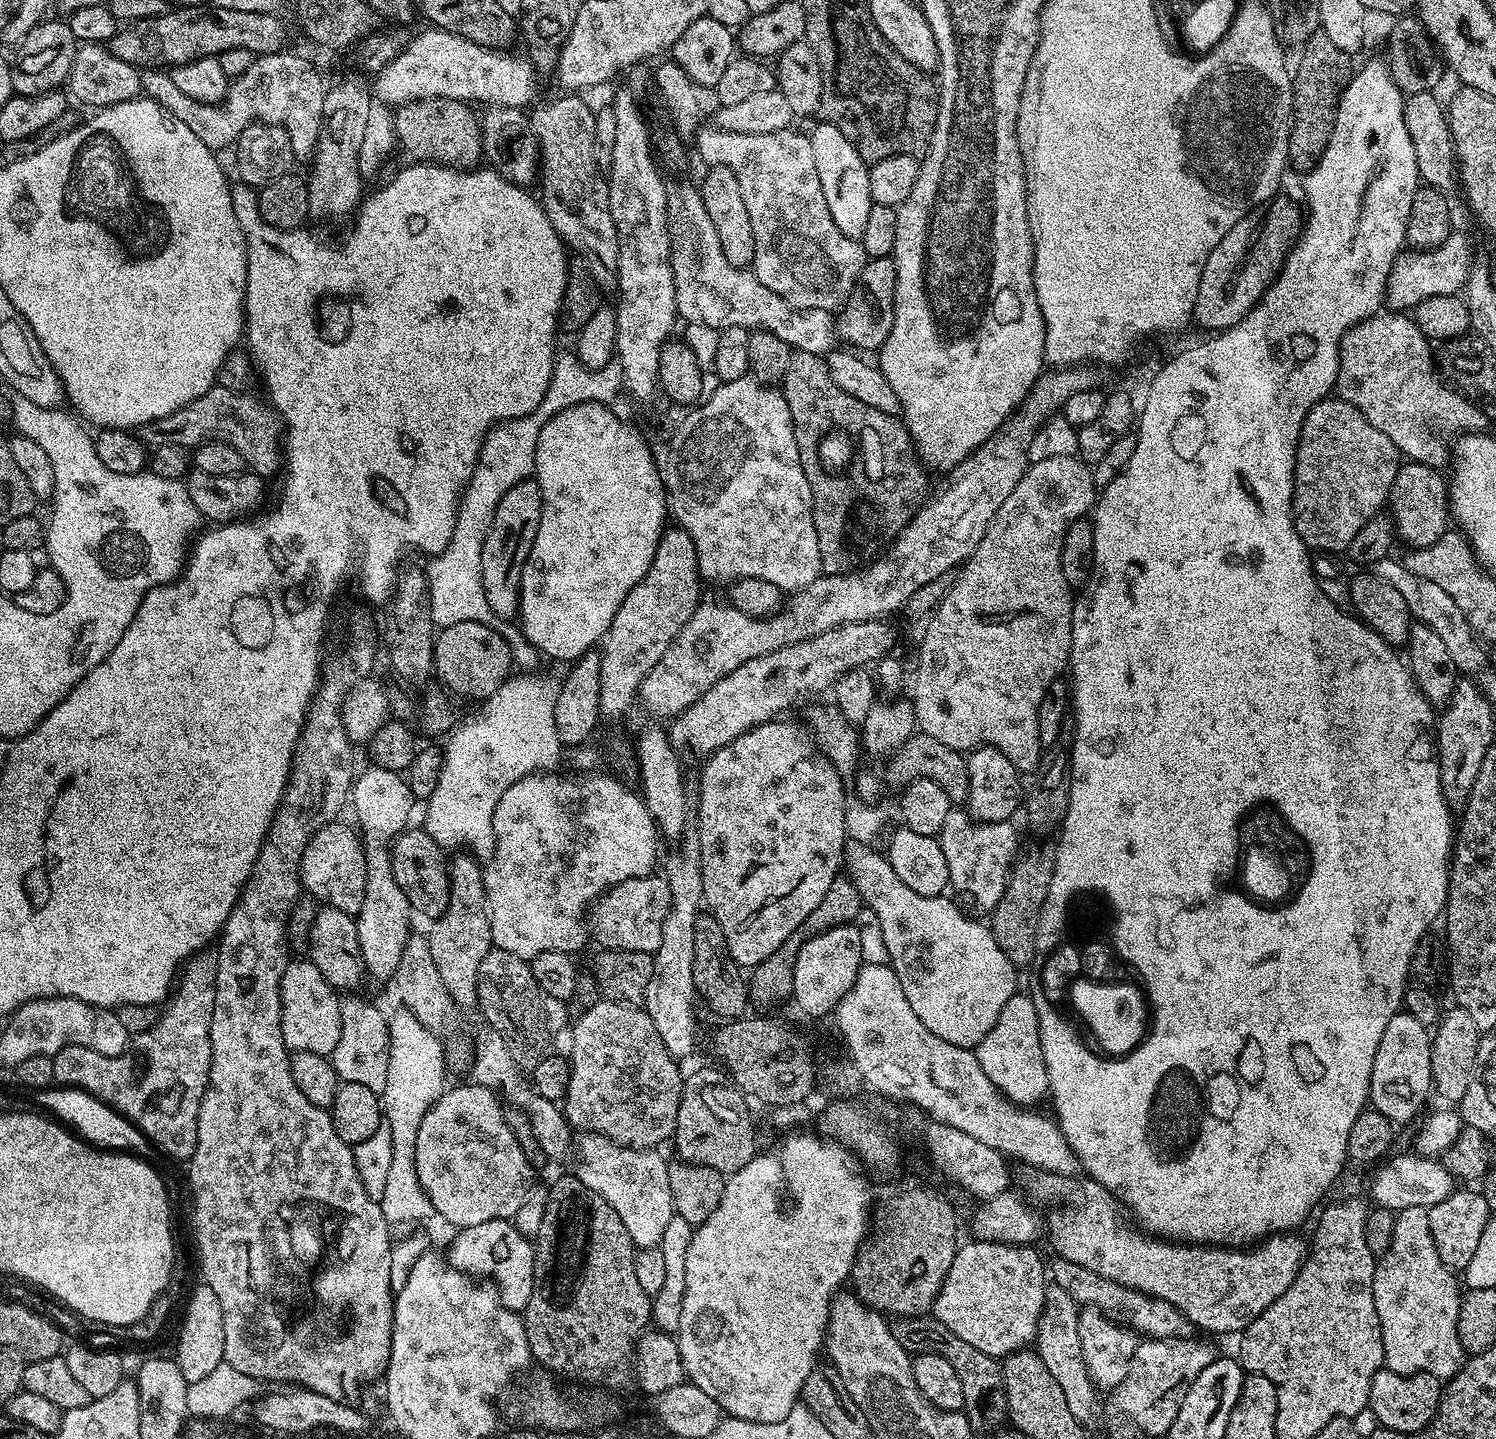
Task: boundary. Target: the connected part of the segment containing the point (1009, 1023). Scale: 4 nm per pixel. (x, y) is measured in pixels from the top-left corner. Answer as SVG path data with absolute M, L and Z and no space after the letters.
M1017 992L1006 1002L998 1021L977 1044L975 1054L983 1073L999 1089L1007 1100L1019 1107L1033 1107L1047 1097L1049 1078L1045 1055L1042 1054L1038 1014L1031 995Z

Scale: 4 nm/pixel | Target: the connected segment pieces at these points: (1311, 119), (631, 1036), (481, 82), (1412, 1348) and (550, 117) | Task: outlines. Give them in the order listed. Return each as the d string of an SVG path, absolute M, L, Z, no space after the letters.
M1317 30L1309 40L1304 41L1302 51L1300 65L1294 68L1292 97L1296 110L1288 143L1288 159L1293 169L1311 170L1330 142L1330 134L1336 125L1336 107L1344 88L1354 75L1354 63L1353 57L1334 46L1334 42L1330 42L1322 30Z
M607 998L597 999L597 1004L592 1004L580 1017L571 1025L572 1028L572 1056L570 1055L570 1063L568 1066L568 1091L564 1093L562 1101L562 1111L568 1118L568 1123L573 1129L591 1130L599 1132L601 1136L609 1136L615 1144L623 1144L625 1148L650 1148L655 1149L656 1144L660 1144L663 1140L671 1141L676 1135L676 1123L678 1122L678 1110L680 1099L684 1090L685 1077L680 1076L680 1068L677 1057L670 1054L670 1050L666 1050L666 1042L662 1042L662 1034L658 1034L658 1026L654 1026L654 1022L650 1018L650 1014L644 1011L643 1007L633 1006L628 1002L617 1002Z
M430 26L409 39L406 50L385 61L374 80L375 99L391 106L422 98L454 98L464 103L492 107L522 108L531 98L536 72L532 62L524 55L512 54L507 49L482 47L448 31Z
M1410 1206L1406 1210L1395 1213L1394 1238L1390 1242L1390 1250L1386 1253L1386 1261L1377 1263L1372 1285L1374 1286L1374 1310L1378 1310L1378 1322L1382 1330L1382 1346L1384 1347L1384 1367L1394 1374L1409 1376L1425 1372L1442 1382L1452 1379L1466 1359L1462 1350L1462 1342L1458 1342L1458 1310L1462 1284L1457 1273L1448 1268L1438 1258L1438 1250L1434 1246L1434 1238L1430 1234L1430 1218L1427 1208Z
M560 95L549 104L538 105L530 115L530 131L538 141L542 157L544 213L565 245L573 253L576 251L575 255L579 259L587 262L600 288L615 289L618 284L620 243L616 237L614 218L610 214L608 178L602 171L596 150L596 113L586 106L579 95Z

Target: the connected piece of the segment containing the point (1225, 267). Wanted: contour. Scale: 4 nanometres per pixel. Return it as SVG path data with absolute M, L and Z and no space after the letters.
M1284 194L1269 199L1253 211L1248 220L1234 226L1222 238L1216 252L1208 263L1208 268L1202 273L1202 282L1198 282L1198 298L1192 304L1190 316L1193 321L1197 320L1208 330L1223 330L1234 327L1252 308L1259 304L1264 297L1264 291L1272 285L1272 281L1280 274L1280 267L1288 258L1288 251L1296 243L1302 231L1302 208L1292 200L1287 200Z

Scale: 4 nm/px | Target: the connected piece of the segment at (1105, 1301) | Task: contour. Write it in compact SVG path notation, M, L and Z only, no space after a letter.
M1053 1259L1050 1264L1050 1280L1053 1285L1076 1299L1084 1308L1094 1308L1097 1312L1112 1317L1113 1320L1129 1327L1144 1338L1153 1340L1175 1340L1189 1335L1188 1320L1170 1302L1162 1302L1153 1296L1136 1292L1132 1288L1122 1286L1118 1282L1110 1282L1094 1270L1086 1270L1086 1266L1078 1266L1069 1260Z

